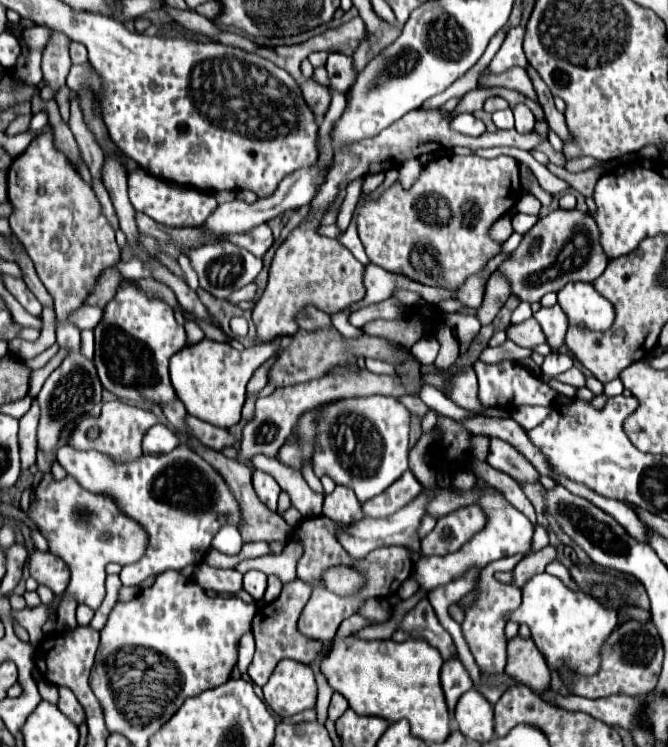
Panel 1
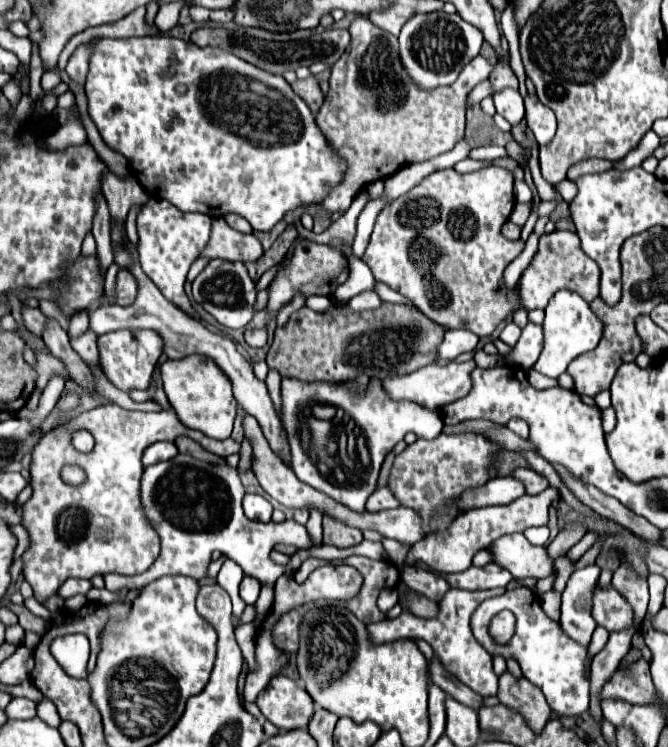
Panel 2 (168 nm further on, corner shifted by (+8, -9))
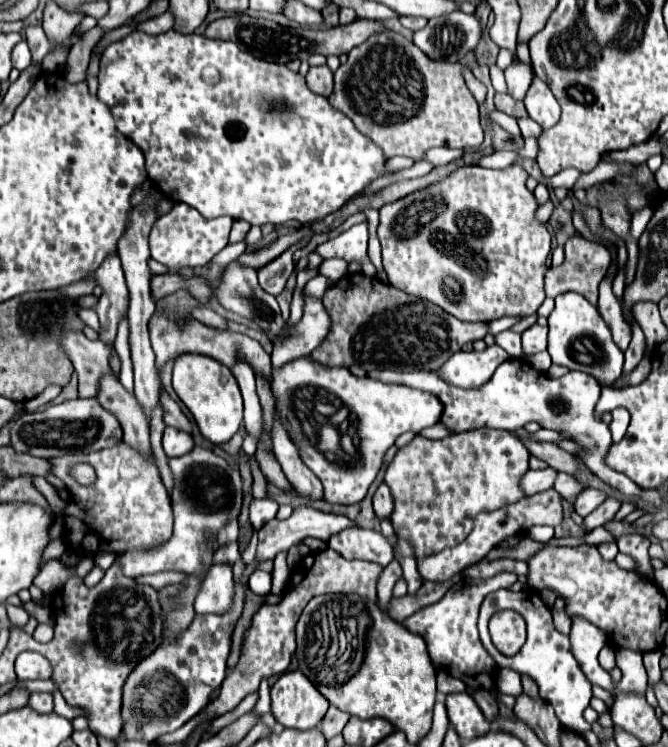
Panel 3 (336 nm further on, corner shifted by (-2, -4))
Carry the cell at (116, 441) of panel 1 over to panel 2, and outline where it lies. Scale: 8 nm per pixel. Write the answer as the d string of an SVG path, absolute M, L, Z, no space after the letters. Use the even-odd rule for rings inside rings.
M116 404L108 406L98 406L94 410L82 412L76 416L70 424L64 428L58 428L38 444L38 448L32 452L32 462L30 462L30 474L32 474L32 488L34 494L32 498L24 504L24 522L26 530L30 532L30 548L22 556L24 560L24 574L38 576L38 602L44 604L68 578L92 578L96 574L108 574L108 572L118 572L118 574L140 574L150 568L150 564L158 558L160 552L160 538L154 530L154 526L146 520L142 502L140 502L140 478L144 472L142 466L142 452L158 442L158 440L174 440L176 436L190 436L196 440L202 448L208 452L226 458L234 452L240 452L240 444L234 440L212 440L196 430L186 428L174 410L162 410L162 412L128 412ZM76 430L90 430L92 436L96 438L94 450L88 454L82 454L70 446L70 434ZM64 464L78 464L86 470L86 484L82 486L68 486L60 478L60 468Z

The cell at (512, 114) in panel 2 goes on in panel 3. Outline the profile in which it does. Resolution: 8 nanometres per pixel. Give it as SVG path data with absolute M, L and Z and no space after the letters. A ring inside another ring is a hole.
M512 63L506 71L506 87L508 87L508 95L516 101L524 101L530 81L532 81L532 67L526 63Z

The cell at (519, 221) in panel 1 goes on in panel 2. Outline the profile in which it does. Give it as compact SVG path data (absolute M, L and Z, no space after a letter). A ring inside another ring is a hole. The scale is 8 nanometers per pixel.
M526 202L526 204L516 204L514 206L514 212L512 212L512 216L510 216L510 220L514 222L514 224L518 224L518 226L524 226L526 224L526 220L528 220L528 216L530 216L530 212L532 212L532 202Z

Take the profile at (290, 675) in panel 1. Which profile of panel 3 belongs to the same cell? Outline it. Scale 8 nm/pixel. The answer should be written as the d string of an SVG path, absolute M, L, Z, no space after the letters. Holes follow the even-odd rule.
M286 671L270 689L272 715L290 729L314 729L328 711L328 701L300 673Z

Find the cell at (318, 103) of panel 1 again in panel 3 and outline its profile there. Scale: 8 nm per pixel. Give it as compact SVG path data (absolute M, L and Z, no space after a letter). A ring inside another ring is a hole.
M328 65L310 67L310 71L306 75L306 85L314 93L320 93L322 97L330 97L332 89L334 89L334 81L332 81L332 71L328 69Z

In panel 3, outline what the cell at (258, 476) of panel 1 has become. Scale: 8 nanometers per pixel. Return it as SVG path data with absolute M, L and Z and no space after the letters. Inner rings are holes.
M264 497L264 499L254 499L250 503L250 521L252 521L252 527L258 531L266 521L274 519L278 513L278 503Z

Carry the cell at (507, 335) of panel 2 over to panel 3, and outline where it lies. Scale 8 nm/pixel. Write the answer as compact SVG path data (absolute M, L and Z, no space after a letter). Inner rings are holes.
M508 329L508 331L502 331L502 333L498 333L498 335L496 335L496 343L498 343L500 347L504 347L504 349L510 353L510 357L512 357L512 359L520 359L520 357L522 357L520 337L522 337L520 333L516 333L516 331Z

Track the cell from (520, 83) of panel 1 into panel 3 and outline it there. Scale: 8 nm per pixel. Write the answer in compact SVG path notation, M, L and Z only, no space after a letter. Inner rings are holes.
M386 29L370 35L362 45L350 51L348 61L334 73L334 93L328 101L336 111L342 111L348 119L352 119L356 129L372 139L386 157L404 155L418 161L430 147L474 151L482 145L484 135L478 121L478 103L466 87L462 71L464 65L460 63L434 63L404 35Z

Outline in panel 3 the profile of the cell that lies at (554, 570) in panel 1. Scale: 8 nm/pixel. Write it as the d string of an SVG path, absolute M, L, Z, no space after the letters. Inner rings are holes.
M552 609L552 615L554 615L554 625L556 629L560 629L562 633L570 633L570 617L566 615L564 609Z

